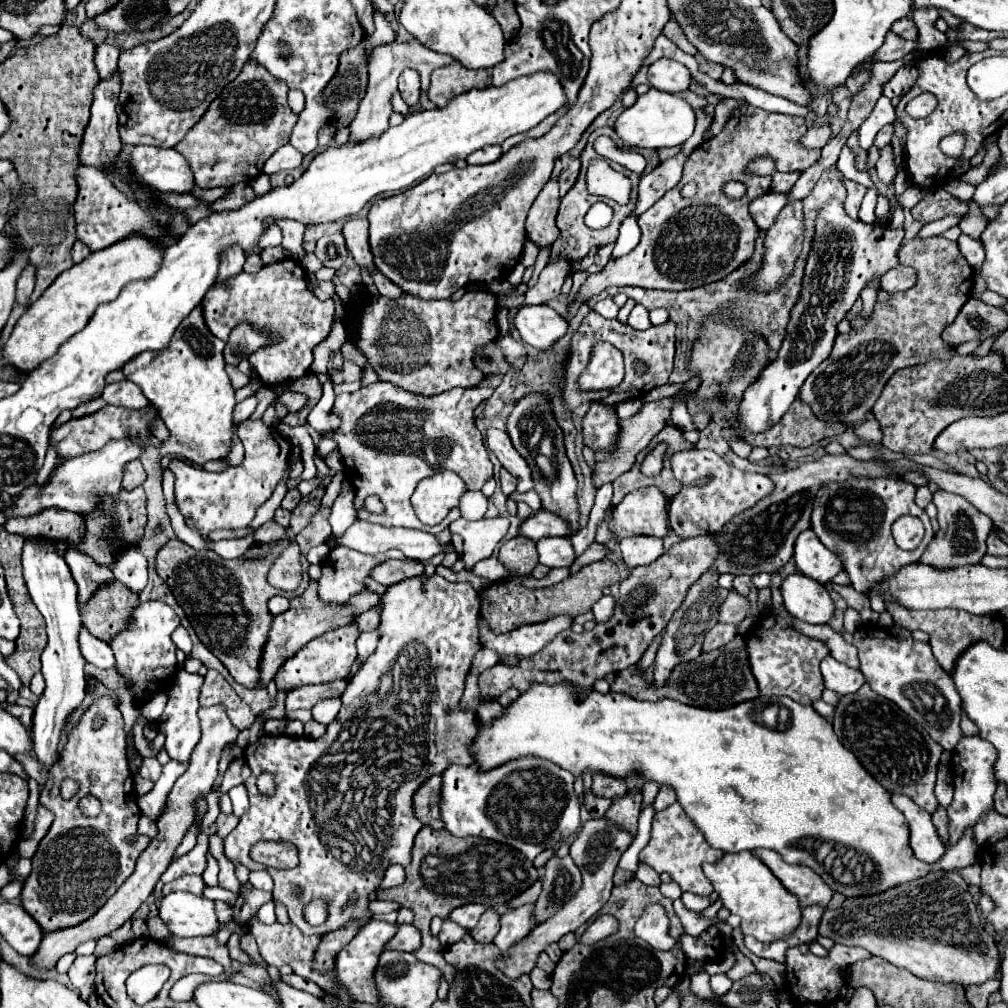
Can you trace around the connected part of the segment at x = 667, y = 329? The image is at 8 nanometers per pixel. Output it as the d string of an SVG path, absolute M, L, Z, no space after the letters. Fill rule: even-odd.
M589 312L587 318L583 320L583 324L579 326L579 330L573 336L571 354L569 354L567 364L565 364L565 378L563 378L565 404L571 410L575 410L579 404L583 404L587 400L609 402L609 404L619 404L619 402L625 402L625 400L637 400L637 398L645 396L649 390L653 390L657 386L663 386L669 380L669 376L673 372L673 356L675 356L675 324L671 320L667 320L661 326L651 326L645 332L637 332L631 326L621 324L617 318L615 320L605 320L603 316L597 316L595 312ZM597 342L609 342L623 354L623 358L625 358L625 378L615 388L583 392L577 386L577 376L579 376L579 372L583 372L583 368L587 368L587 360L591 358L591 348ZM635 362L643 362L647 366L647 370L643 374L637 374L635 372Z

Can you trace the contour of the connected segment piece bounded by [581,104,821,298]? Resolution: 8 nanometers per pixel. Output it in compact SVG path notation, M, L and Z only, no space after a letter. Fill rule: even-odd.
M747 104L737 106L731 112L731 116L729 116L725 128L721 130L721 134L703 142L697 150L693 150L689 154L689 158L683 166L681 182L675 188L671 188L669 192L665 192L663 198L659 198L647 212L643 212L637 218L637 224L641 228L641 242L637 244L637 248L631 250L627 256L611 260L601 272L591 274L581 288L581 296L591 298L591 296L599 294L601 290L605 290L609 286L641 286L641 288L657 288L657 290L691 290L691 288L699 288L703 284L723 280L735 268L739 268L741 264L751 260L751 256L755 252L755 240L759 236L759 228L753 222L753 218L749 216L749 204L769 190L769 176L763 176L763 178L749 176L745 172L745 168L755 156L765 154L765 156L771 156L775 160L775 168L779 172L807 170L811 164L815 164L819 160L821 150L807 150L799 144L799 138L805 134L805 130L807 130L805 120L799 118L799 116L767 112L767 110L761 110L761 108L747 106ZM731 180L745 184L745 196L743 198L731 200L723 194L723 186ZM687 182L697 184L697 192L691 198L681 196L681 188Z

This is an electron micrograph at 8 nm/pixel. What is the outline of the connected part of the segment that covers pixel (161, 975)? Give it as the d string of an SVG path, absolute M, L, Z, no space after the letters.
M143 966L127 979L127 994L136 1004L147 1004L159 994L167 978L169 978L167 966Z

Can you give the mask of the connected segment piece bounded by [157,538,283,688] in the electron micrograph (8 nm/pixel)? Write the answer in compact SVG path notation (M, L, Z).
M175 538L157 554L157 572L169 584L199 640L221 660L233 680L245 688L261 688L259 656L263 656L263 640L267 640L273 620L273 614L267 614L267 602L279 594L269 586L267 572L281 550L283 540L257 544L235 560L223 560L213 552L193 550Z

